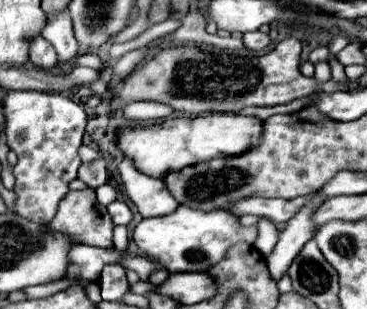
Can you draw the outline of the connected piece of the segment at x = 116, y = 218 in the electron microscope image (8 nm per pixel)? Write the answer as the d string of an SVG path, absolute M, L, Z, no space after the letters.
M113 201L111 205L107 205L107 211L109 211L115 225L127 225L131 221L131 217L133 217L131 209L127 207L125 201Z

